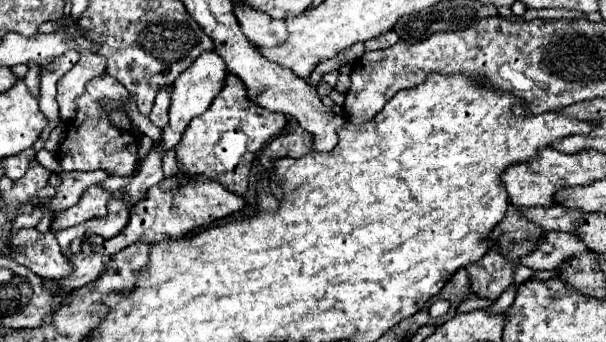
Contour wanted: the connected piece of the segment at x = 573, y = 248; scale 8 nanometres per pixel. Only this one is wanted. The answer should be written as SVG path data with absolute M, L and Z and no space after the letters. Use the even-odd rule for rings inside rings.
M548 232L540 246L520 262L534 270L556 270L564 260L582 252L588 252L588 246L580 242L576 232Z

